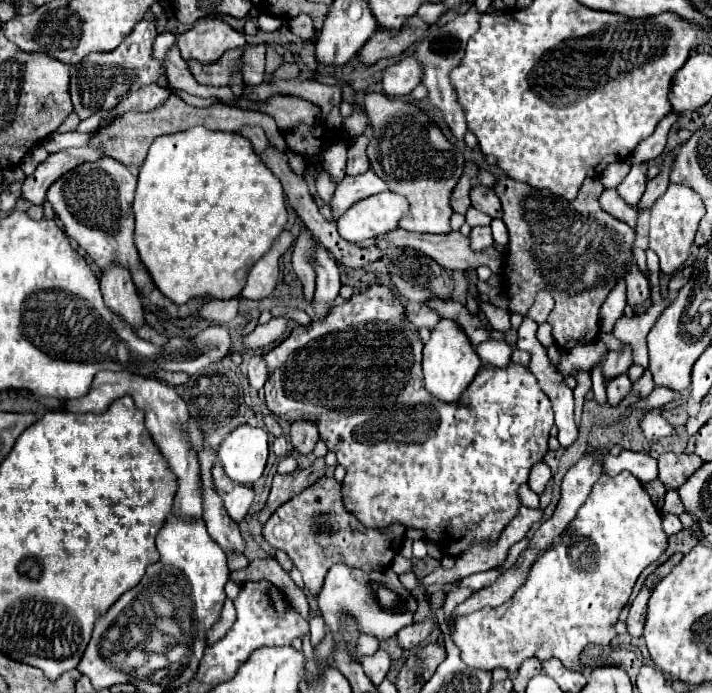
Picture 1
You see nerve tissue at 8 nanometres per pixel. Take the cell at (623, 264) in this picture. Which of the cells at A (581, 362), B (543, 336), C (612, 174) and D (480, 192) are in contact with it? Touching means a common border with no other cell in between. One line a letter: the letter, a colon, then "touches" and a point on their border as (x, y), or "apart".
A: touches (580, 344)
B: touches (551, 331)
C: touches (601, 182)
D: touches (499, 200)

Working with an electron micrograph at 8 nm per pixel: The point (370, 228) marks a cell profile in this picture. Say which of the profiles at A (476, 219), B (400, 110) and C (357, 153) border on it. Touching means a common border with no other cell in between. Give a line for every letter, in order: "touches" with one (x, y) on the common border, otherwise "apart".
A: apart
B: touches (405, 198)
C: apart

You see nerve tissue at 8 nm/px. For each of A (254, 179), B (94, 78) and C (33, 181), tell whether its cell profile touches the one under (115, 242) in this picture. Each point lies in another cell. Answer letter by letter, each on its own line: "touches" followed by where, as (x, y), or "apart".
A: touches (143, 263)
B: apart
C: touches (70, 170)

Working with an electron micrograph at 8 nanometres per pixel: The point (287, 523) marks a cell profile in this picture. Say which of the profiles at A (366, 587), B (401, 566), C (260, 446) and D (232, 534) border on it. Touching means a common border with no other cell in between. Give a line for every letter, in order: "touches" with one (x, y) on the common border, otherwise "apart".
A: touches (351, 566)
B: touches (393, 560)
C: apart
D: apart

